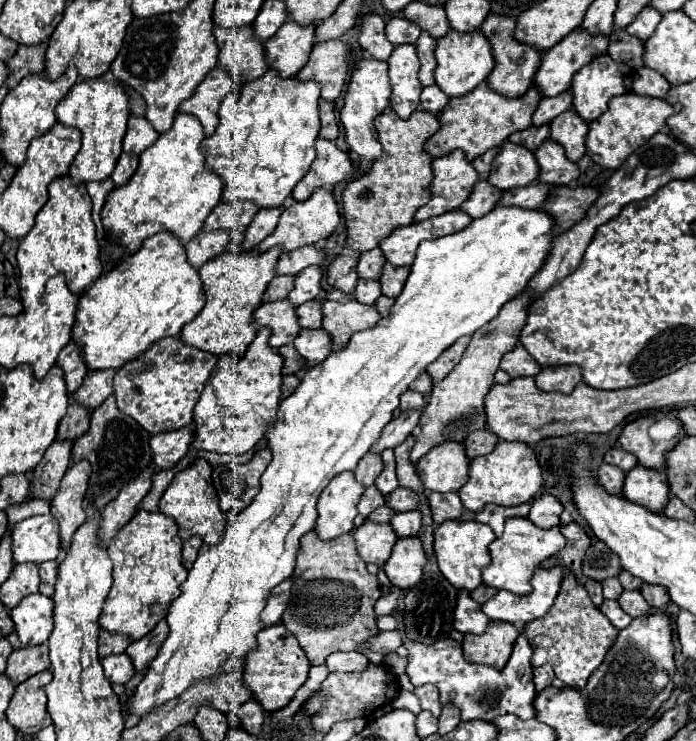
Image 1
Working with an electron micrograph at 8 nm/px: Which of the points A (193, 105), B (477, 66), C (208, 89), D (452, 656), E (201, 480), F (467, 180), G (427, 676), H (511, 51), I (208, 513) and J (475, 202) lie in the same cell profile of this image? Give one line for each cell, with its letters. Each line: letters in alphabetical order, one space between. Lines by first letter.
A C
B
D G
E I
F
H
J

